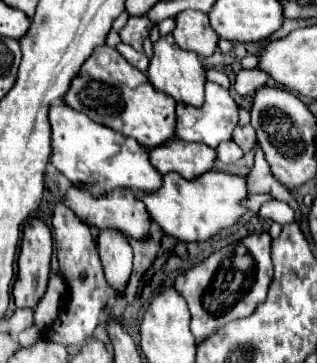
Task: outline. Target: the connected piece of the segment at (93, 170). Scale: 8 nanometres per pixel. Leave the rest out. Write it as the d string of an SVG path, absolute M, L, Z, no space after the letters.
M66 104L50 108L52 124L52 164L76 186L90 190L92 196L104 196L114 188L132 188L140 192L156 192L162 186L162 174L150 164L148 150L134 138L92 122L84 112L76 112Z

